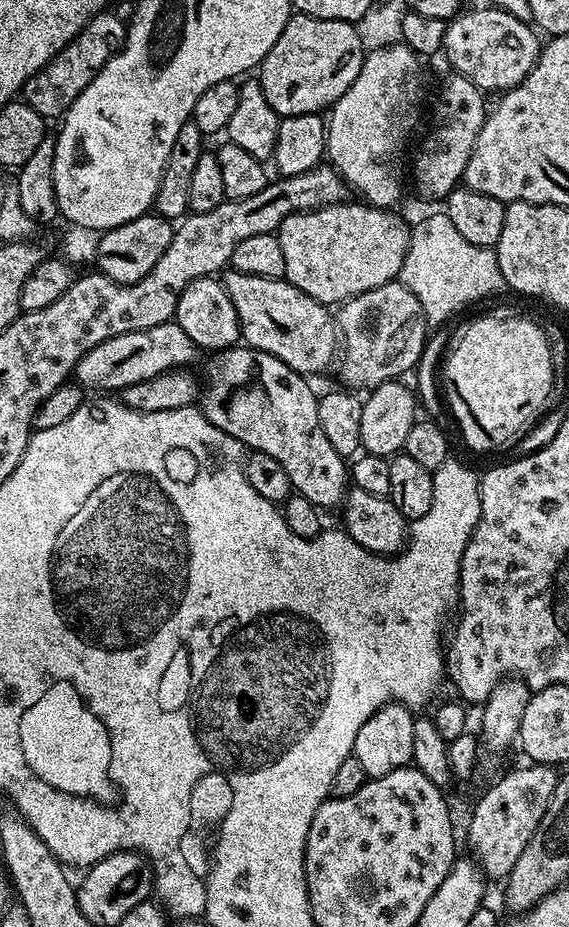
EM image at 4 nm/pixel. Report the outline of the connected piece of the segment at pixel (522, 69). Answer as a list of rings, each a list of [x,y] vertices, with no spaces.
[[[495,6],[472,8],[445,23],[442,56],[481,92],[503,94],[522,83],[526,74],[534,70],[542,47],[539,38],[537,29],[529,21],[514,18],[514,14],[506,10]]]

